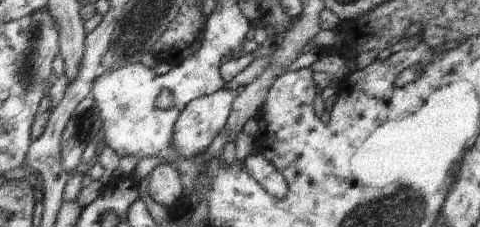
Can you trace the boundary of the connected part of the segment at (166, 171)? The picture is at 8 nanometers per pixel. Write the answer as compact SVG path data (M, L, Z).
M170 163L157 165L149 175L149 195L166 208L183 197L183 185L178 171Z

